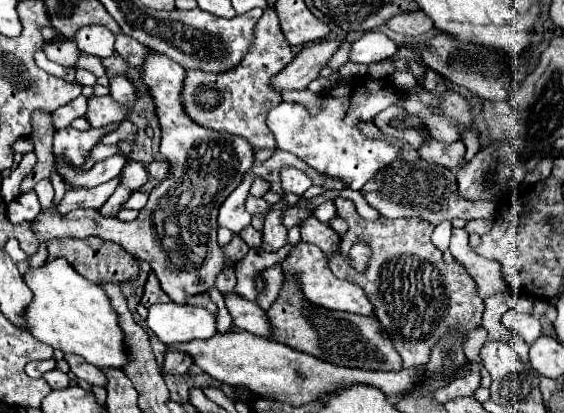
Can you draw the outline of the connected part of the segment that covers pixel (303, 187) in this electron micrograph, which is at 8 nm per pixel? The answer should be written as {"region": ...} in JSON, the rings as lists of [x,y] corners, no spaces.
{"region":[[[294,166],[282,168],[282,172],[280,172],[280,182],[282,182],[282,190],[284,190],[284,192],[294,192],[294,194],[298,194],[298,196],[302,196],[302,194],[312,186],[310,176],[304,174],[302,170],[294,168]]]}

